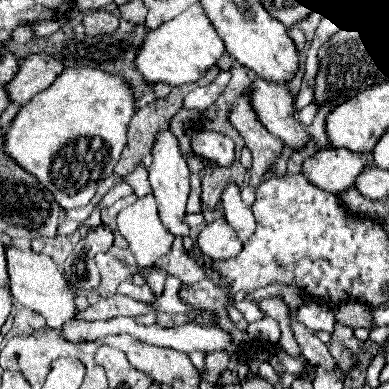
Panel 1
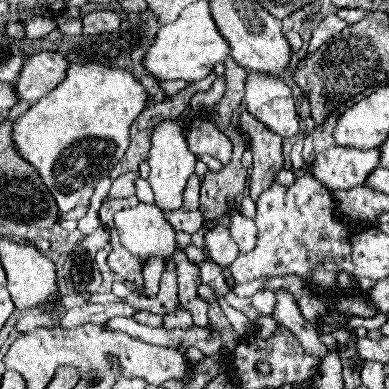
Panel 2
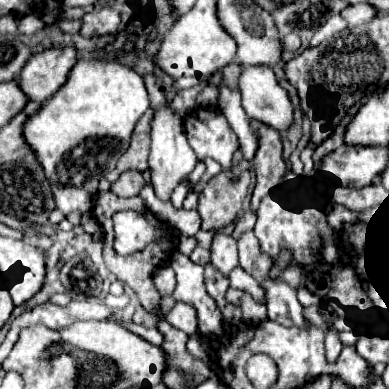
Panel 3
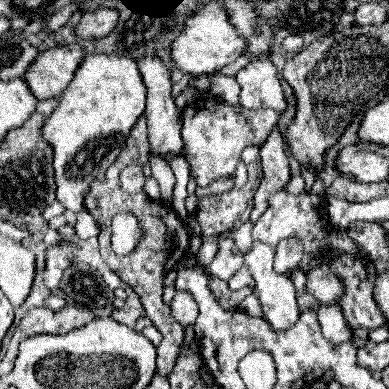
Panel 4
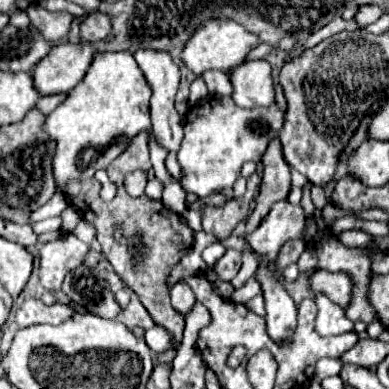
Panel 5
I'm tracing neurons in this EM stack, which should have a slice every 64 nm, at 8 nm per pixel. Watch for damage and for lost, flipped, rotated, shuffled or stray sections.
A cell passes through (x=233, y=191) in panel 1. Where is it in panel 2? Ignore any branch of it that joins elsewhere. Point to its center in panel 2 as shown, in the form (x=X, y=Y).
(x=244, y=231)

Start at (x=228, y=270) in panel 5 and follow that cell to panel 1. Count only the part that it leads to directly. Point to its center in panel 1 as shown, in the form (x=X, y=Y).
(x=218, y=241)

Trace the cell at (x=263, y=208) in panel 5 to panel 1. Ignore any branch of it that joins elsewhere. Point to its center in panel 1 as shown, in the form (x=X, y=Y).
(x=267, y=150)

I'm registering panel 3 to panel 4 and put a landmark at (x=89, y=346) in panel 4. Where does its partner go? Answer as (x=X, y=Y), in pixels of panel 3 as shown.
(x=87, y=341)

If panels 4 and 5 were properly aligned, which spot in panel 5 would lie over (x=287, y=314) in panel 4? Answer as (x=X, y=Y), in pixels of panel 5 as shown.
(x=288, y=314)

